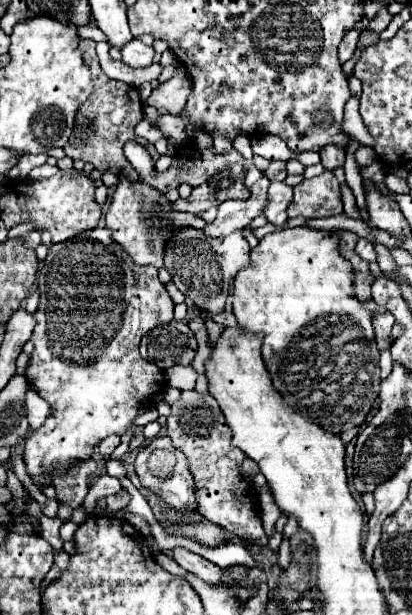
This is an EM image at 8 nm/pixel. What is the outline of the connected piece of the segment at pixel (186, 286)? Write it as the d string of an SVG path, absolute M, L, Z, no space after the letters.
M182 227L174 231L172 239L164 249L164 267L172 275L172 283L198 307L208 313L216 323L226 327L236 327L236 319L230 307L230 291L236 273L248 265L250 245L242 231L234 231L226 237L208 237L204 229Z

